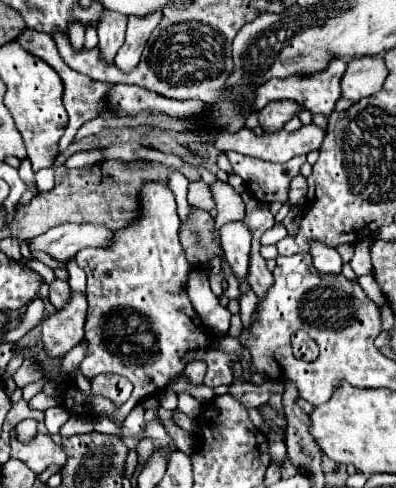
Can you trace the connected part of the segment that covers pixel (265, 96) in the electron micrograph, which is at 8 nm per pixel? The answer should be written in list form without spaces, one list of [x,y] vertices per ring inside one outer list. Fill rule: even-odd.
[[[338,57],[330,59],[326,69],[310,73],[310,75],[290,75],[286,79],[270,79],[264,85],[256,87],[254,91],[254,101],[252,101],[252,109],[262,109],[266,103],[270,101],[280,101],[280,99],[292,99],[298,101],[300,105],[304,105],[310,113],[324,113],[330,115],[334,109],[336,99],[340,99],[340,77],[344,75],[346,63]]]

